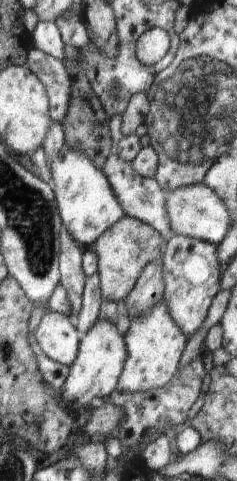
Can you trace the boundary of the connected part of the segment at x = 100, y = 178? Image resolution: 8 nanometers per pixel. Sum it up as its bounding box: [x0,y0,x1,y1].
[50,144,125,248]

